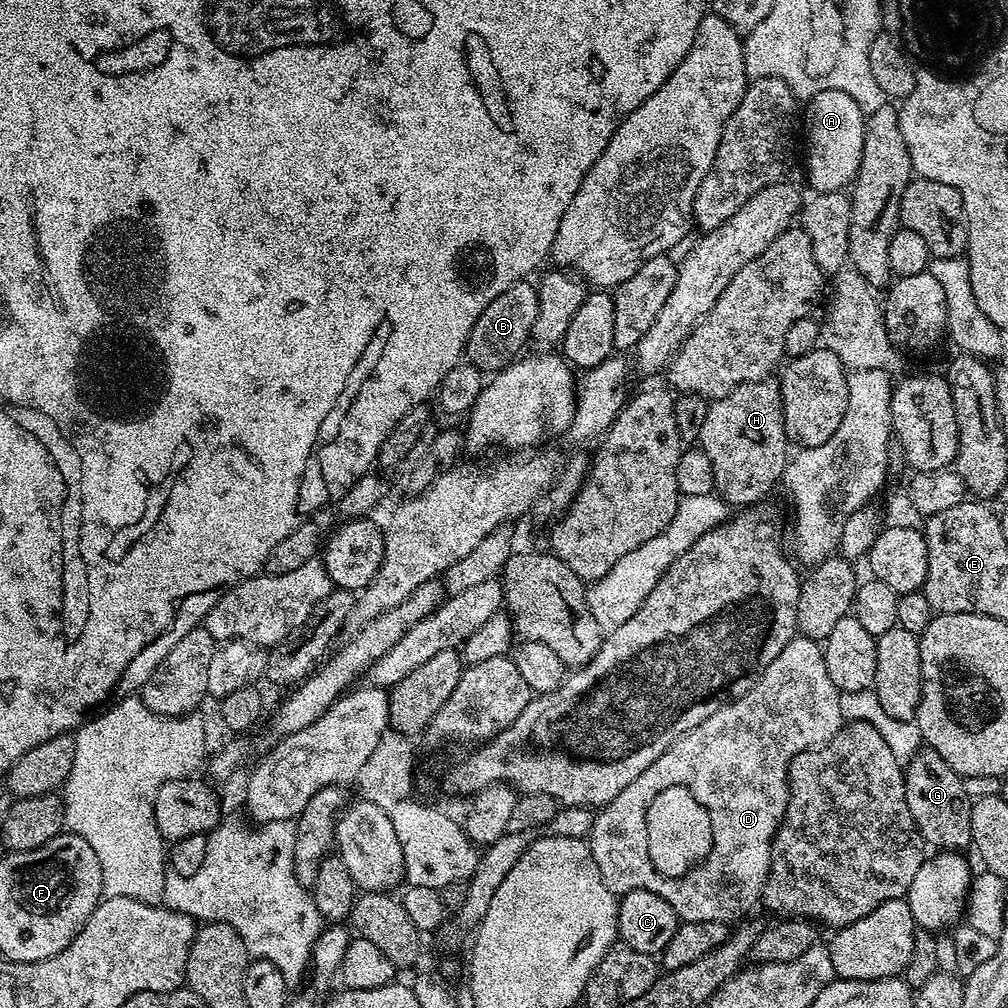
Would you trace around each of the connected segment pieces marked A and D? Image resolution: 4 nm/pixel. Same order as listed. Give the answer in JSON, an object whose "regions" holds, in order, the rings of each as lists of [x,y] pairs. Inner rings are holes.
{"regions":[[[[822,90],[807,101],[806,176],[815,193],[847,189],[856,178],[865,144],[866,114],[850,94],[842,90]]],[[[795,635],[791,642],[770,662],[770,666],[760,675],[756,685],[744,696],[729,700],[706,722],[694,726],[685,736],[678,737],[618,798],[611,800],[595,813],[592,830],[586,839],[588,849],[592,852],[602,874],[606,890],[623,894],[630,890],[650,890],[658,898],[666,898],[677,916],[685,924],[690,922],[736,922],[743,912],[751,910],[761,903],[764,886],[768,882],[770,858],[772,857],[772,839],[776,836],[788,808],[788,767],[798,754],[826,743],[834,734],[838,734],[845,723],[840,709],[842,693],[830,682],[826,671],[826,658],[823,647],[809,636]],[[674,782],[686,784],[694,790],[700,802],[708,806],[708,822],[712,832],[712,856],[710,864],[698,868],[682,882],[668,882],[654,874],[650,868],[650,852],[644,840],[644,804],[660,790]]]]}

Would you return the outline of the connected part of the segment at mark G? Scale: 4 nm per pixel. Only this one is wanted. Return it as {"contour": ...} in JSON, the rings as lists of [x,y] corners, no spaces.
{"contour":[[[921,747],[907,761],[904,768],[906,806],[910,806],[910,814],[925,845],[932,847],[933,844],[936,850],[964,850],[971,845],[970,810],[973,799],[968,796],[964,782],[965,777],[958,775],[950,762],[930,747]]]}

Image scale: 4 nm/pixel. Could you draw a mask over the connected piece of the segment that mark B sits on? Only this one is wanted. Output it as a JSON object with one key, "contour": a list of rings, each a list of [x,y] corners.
{"contour":[[[527,279],[520,280],[510,290],[502,290],[482,314],[478,314],[478,322],[474,322],[474,330],[470,330],[470,338],[466,349],[467,363],[473,364],[475,368],[485,374],[501,372],[506,366],[510,366],[525,351],[524,343],[527,345],[532,339],[532,327],[538,318],[538,288],[535,283]]]}

